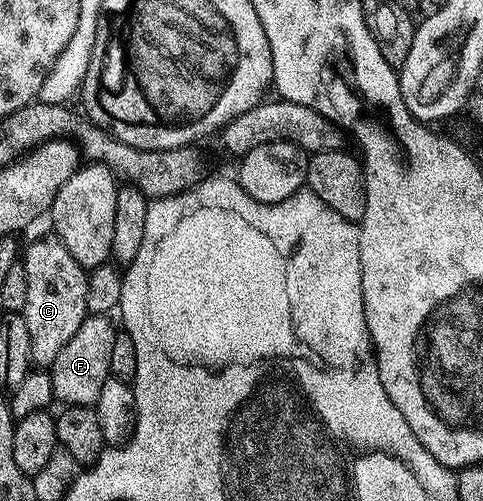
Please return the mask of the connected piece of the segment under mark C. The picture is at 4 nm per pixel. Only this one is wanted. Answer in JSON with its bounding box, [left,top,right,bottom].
[22,234,88,370]

